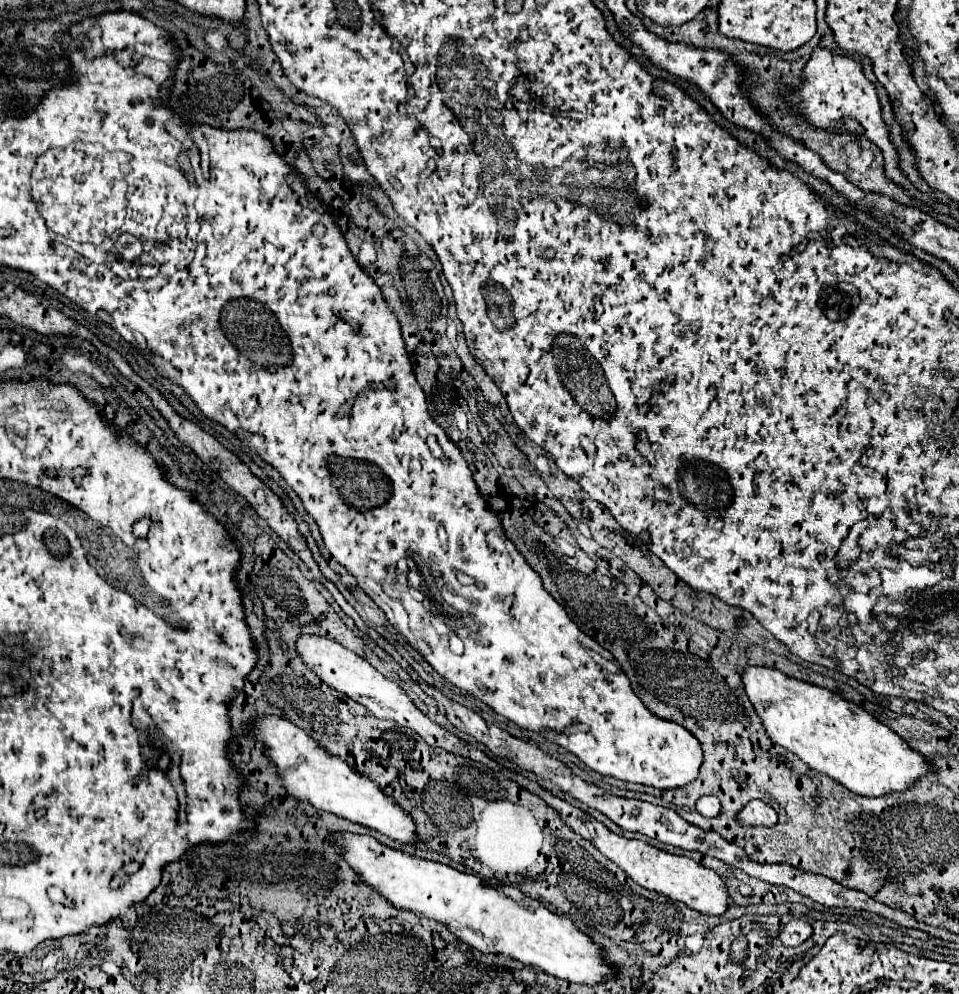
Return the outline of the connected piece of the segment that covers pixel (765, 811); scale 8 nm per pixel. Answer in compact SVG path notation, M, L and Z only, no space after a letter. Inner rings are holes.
M751 800L741 812L739 812L739 820L741 820L741 824L745 824L745 826L755 826L755 824L761 824L761 826L773 826L773 824L777 824L777 812L769 806L769 804L765 804L765 802L761 802L761 800Z

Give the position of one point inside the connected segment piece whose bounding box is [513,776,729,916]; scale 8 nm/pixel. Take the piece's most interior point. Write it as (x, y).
(680, 878)

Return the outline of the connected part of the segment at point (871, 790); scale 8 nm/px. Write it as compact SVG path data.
M767 666L745 668L741 682L765 732L775 744L855 794L883 796L901 792L933 770L925 756L911 750L891 728L875 720L861 706L843 700L839 694L795 680Z

